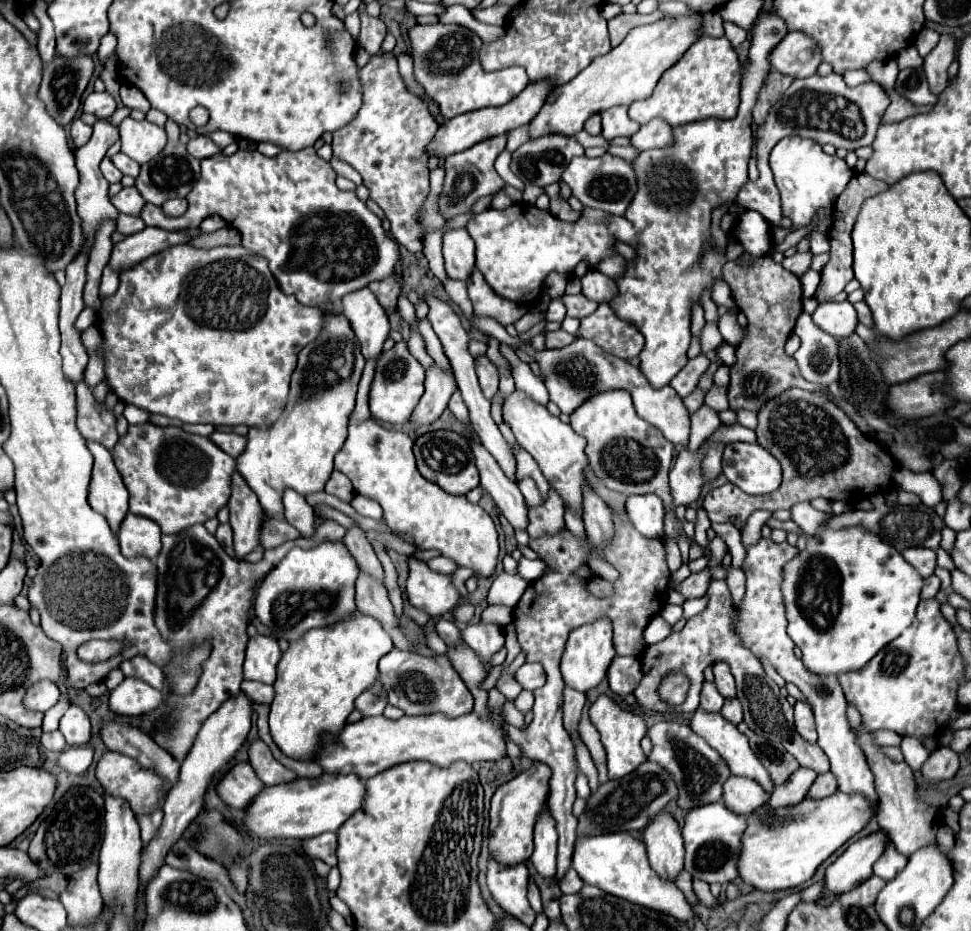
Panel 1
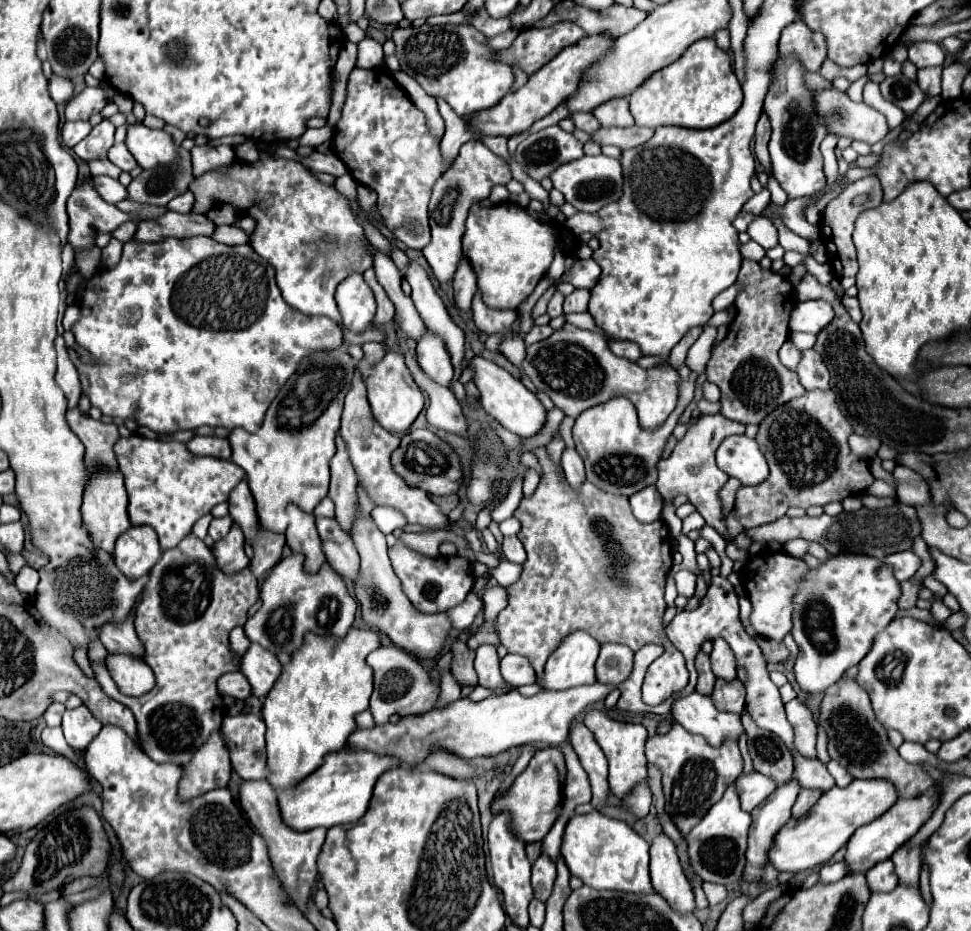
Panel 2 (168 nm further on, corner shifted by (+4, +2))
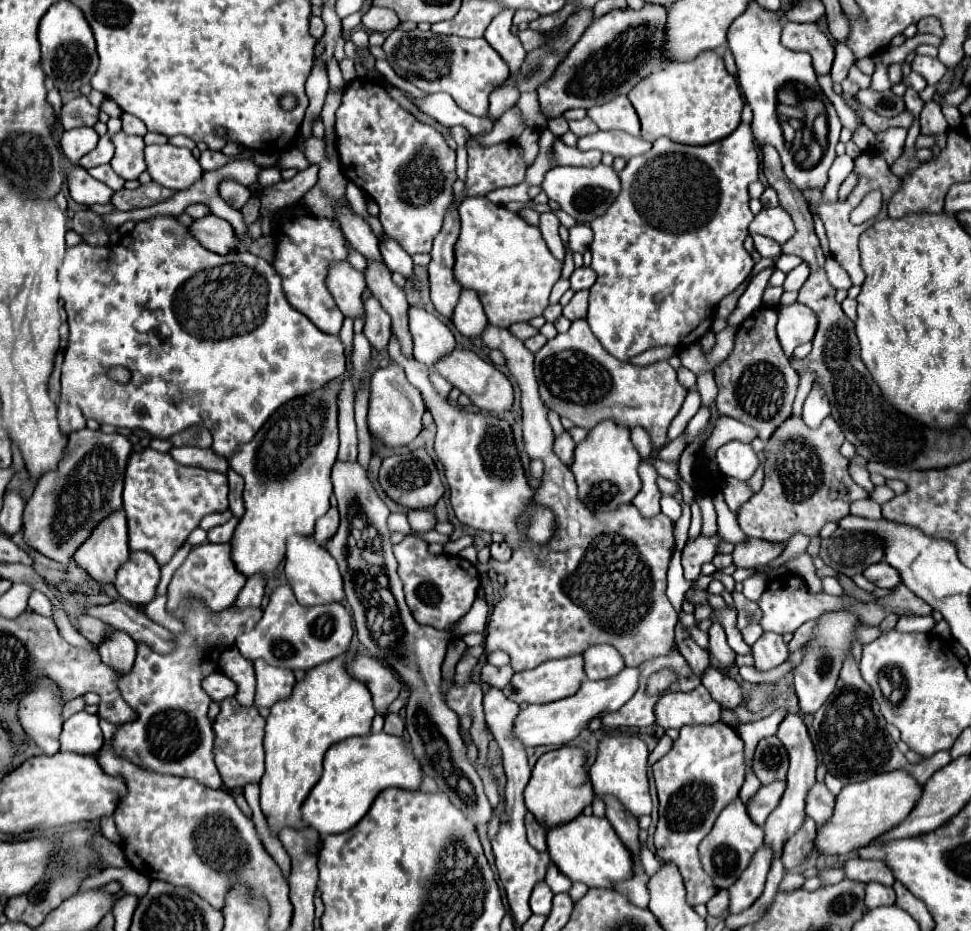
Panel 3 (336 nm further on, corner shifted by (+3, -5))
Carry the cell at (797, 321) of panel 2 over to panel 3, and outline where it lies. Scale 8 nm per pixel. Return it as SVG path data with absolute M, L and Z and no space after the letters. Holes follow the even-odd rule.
M799 302L789 306L779 304L777 316L779 316L777 336L787 356L791 356L799 344L813 340L813 334L817 328L817 316L815 312L811 312L811 308Z

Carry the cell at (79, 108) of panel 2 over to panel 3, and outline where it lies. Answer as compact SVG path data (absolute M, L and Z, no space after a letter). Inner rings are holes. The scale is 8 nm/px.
M85 96L73 98L71 102L63 104L61 110L61 124L65 130L77 126L93 126L99 120L99 110L89 104Z

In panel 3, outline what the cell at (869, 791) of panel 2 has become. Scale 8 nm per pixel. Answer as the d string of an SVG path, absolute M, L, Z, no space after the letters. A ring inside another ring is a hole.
M907 770L881 772L857 784L847 784L835 802L835 812L831 820L819 828L815 838L815 850L827 854L847 854L871 844L881 834L899 826L909 812L915 808L923 794L923 786Z

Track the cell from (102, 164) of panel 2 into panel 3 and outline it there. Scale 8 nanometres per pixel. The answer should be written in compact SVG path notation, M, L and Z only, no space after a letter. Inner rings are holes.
M109 164L95 166L95 168L91 168L91 170L89 170L89 174L91 174L93 178L97 178L99 182L107 184L109 188L113 188L113 192L121 190L121 188L123 188L123 184L125 184L125 180L123 180L121 176L117 176Z

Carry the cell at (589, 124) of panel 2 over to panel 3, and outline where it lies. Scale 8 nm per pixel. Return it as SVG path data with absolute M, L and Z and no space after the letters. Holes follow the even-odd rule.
M587 116L587 118L583 118L583 120L571 120L569 122L569 130L575 134L575 136L587 136L587 134L593 134L593 132L597 132L599 128L597 128L597 124Z

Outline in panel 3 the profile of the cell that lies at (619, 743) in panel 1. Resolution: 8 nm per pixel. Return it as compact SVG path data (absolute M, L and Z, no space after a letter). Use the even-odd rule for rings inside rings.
M607 736L599 742L599 754L593 762L589 776L599 800L615 796L635 818L651 814L651 796L647 782L647 746L637 736Z

